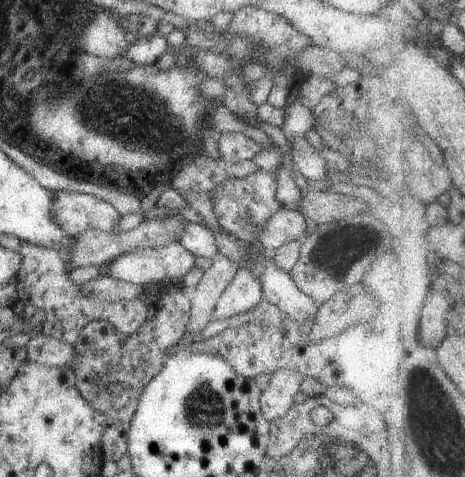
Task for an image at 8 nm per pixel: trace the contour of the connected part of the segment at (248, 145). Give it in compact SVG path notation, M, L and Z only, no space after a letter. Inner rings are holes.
M223 132L217 135L221 158L228 163L242 163L253 160L260 151L261 145L242 133Z

